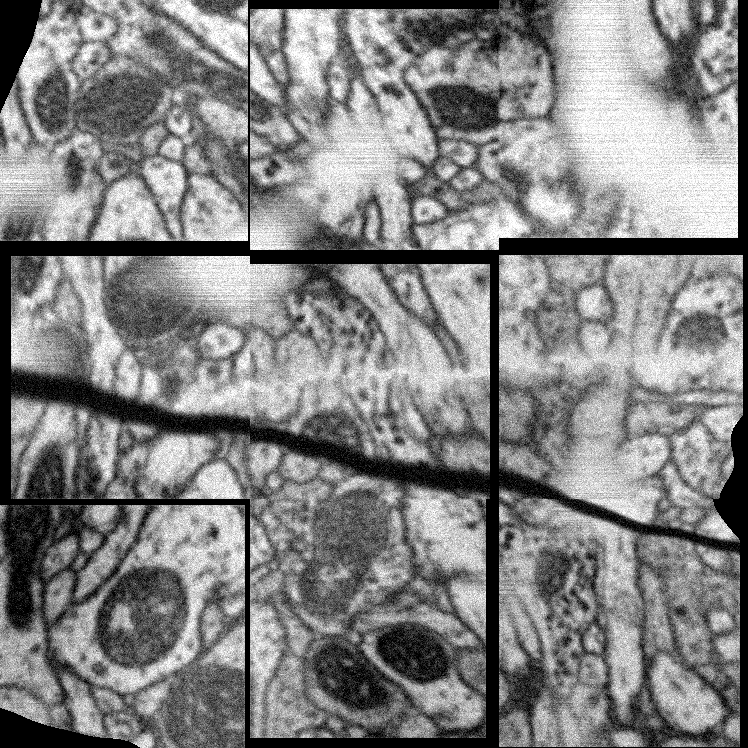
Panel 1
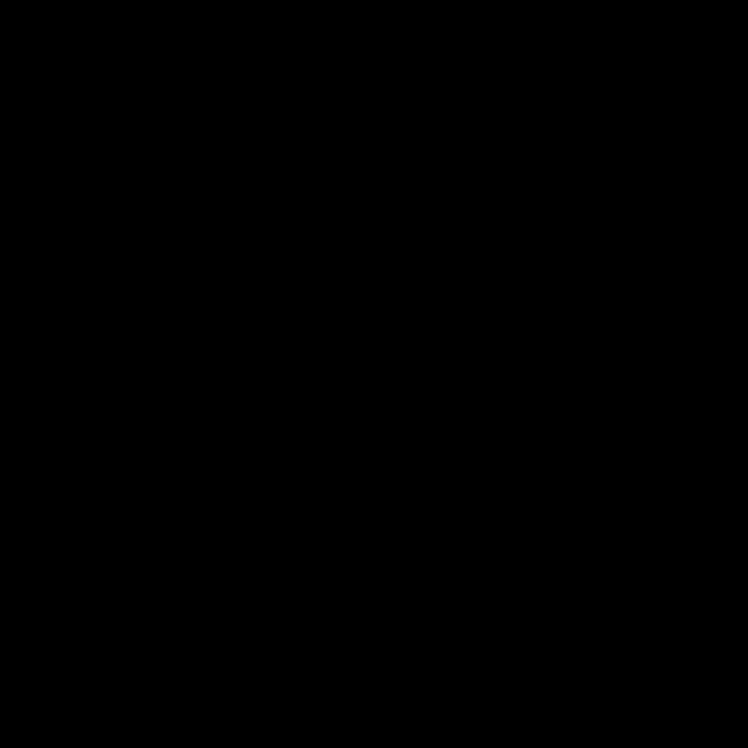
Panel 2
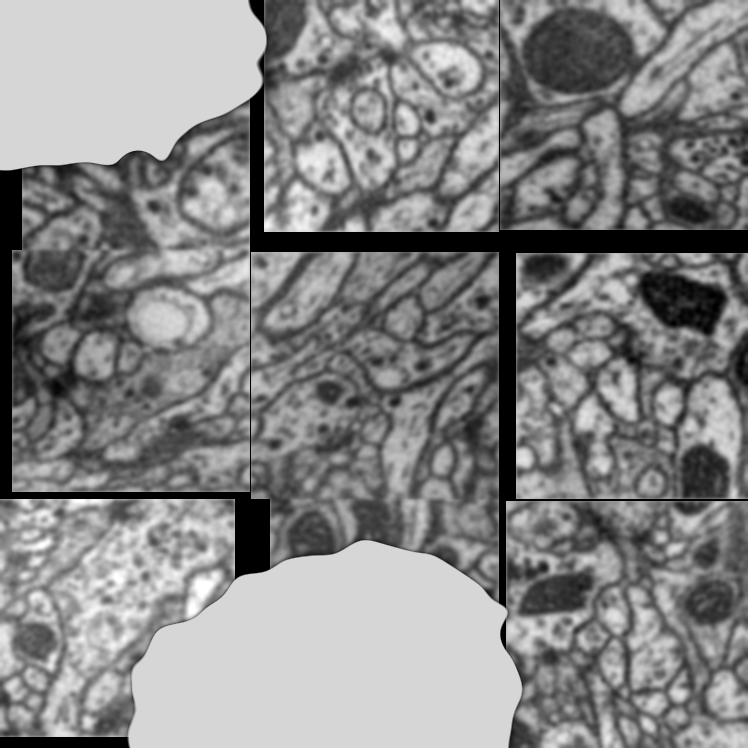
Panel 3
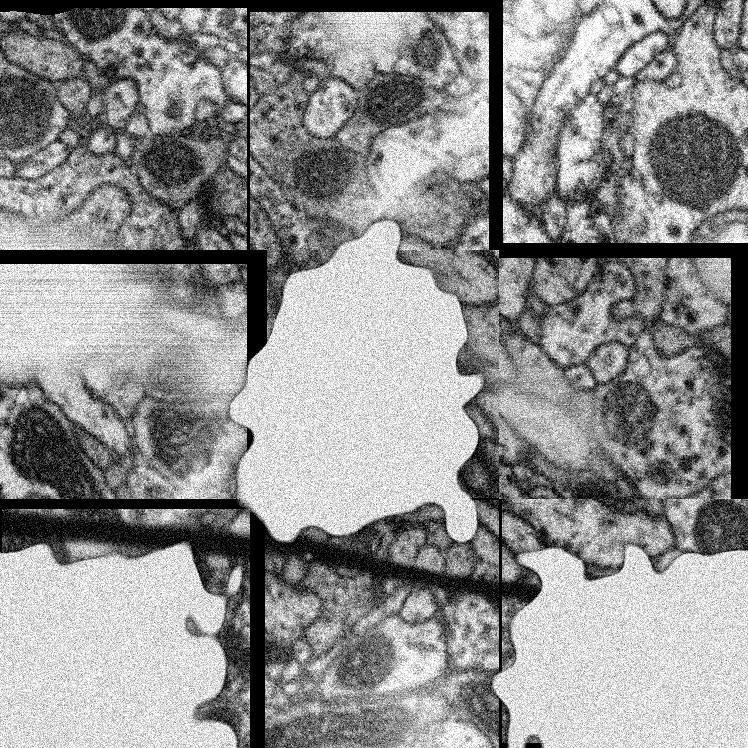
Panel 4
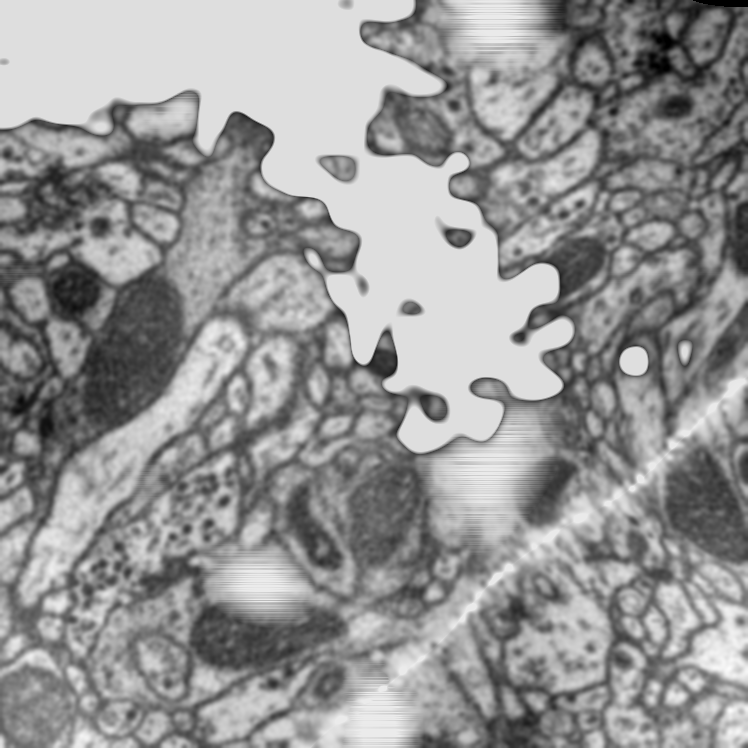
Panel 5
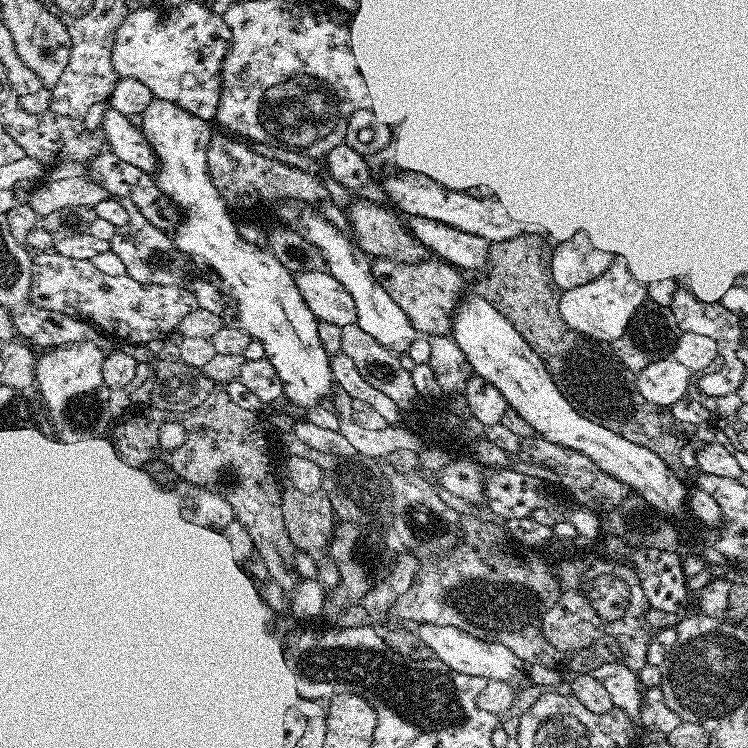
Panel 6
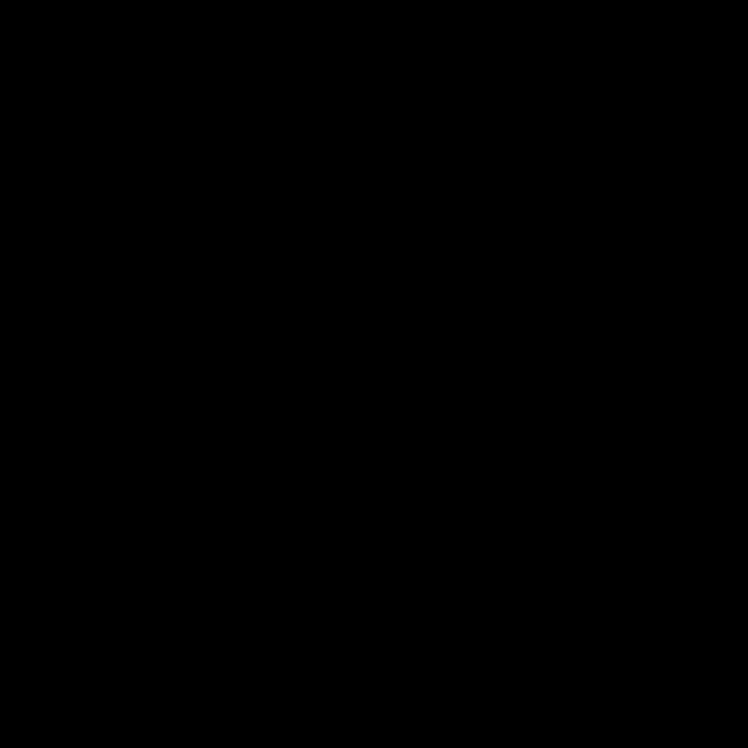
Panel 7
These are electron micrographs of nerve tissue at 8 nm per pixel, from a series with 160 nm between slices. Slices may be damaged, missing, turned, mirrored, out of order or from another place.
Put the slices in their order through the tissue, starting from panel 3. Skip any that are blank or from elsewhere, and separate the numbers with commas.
3, 4, 6, 5, 1

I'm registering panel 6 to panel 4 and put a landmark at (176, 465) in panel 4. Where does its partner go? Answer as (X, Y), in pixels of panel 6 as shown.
(360, 553)

